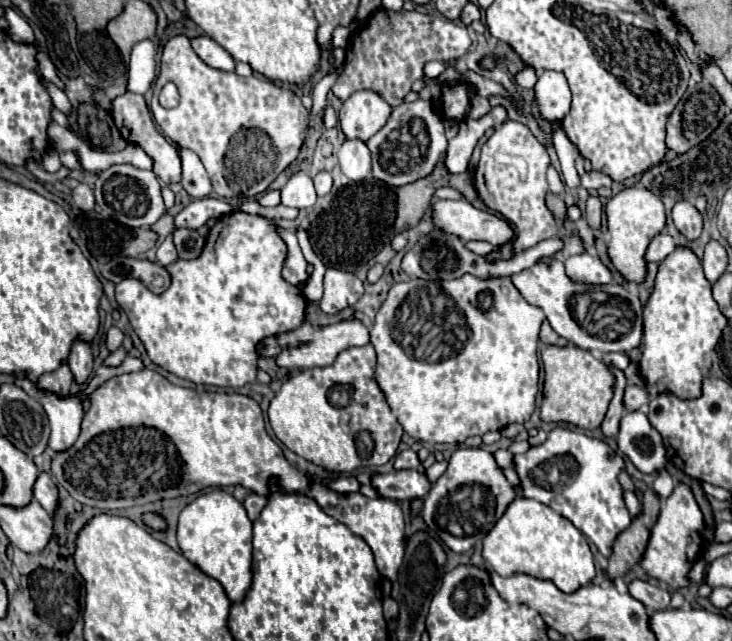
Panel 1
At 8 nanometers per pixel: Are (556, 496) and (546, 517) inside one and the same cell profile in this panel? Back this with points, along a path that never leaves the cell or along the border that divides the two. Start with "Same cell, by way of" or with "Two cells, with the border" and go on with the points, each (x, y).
Two cells, with the border (521, 495), (521, 497), (533, 498), (546, 506), (550, 506), (552, 510), (561, 514), (564, 518), (568, 518), (583, 533)

